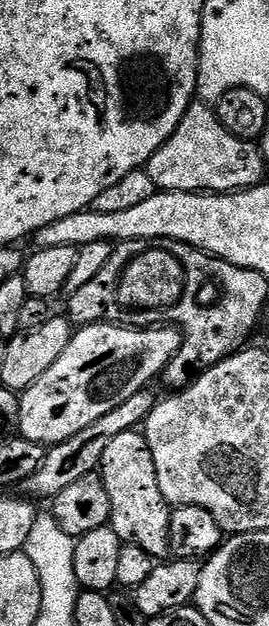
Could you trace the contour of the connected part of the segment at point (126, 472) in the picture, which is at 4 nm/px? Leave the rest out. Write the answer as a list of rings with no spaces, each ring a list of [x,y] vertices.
[[[140,431],[119,434],[119,438],[103,450],[101,467],[103,486],[107,486],[107,498],[111,498],[111,518],[109,524],[119,534],[122,544],[143,546],[147,554],[155,558],[165,558],[169,550],[169,514],[171,505],[159,490],[159,478],[155,474],[155,458],[151,458],[149,444]]]

